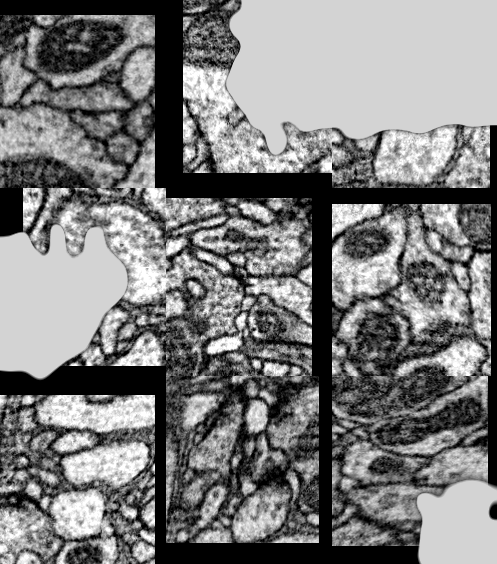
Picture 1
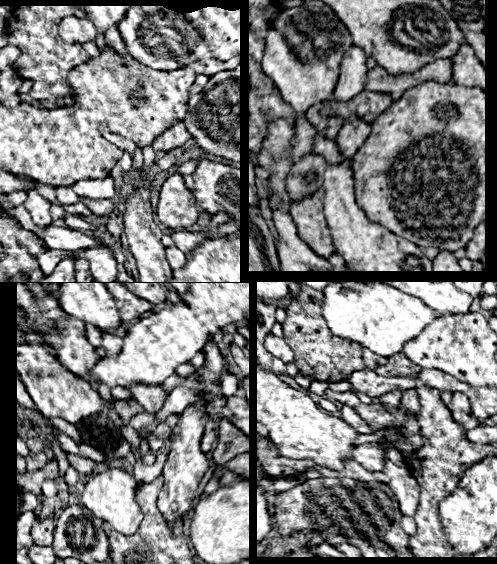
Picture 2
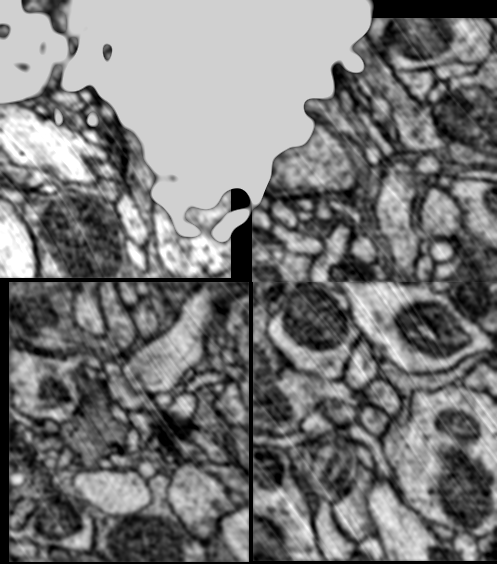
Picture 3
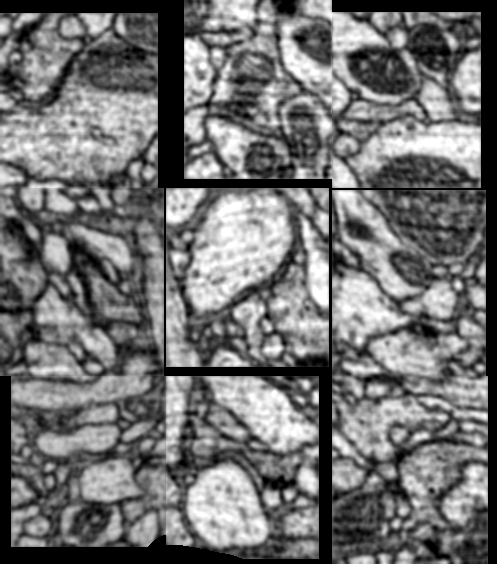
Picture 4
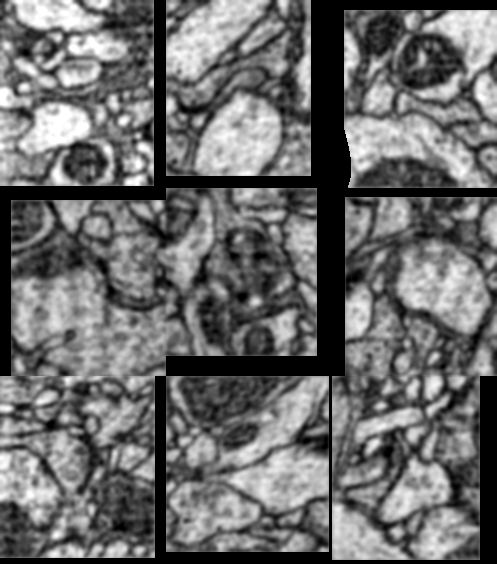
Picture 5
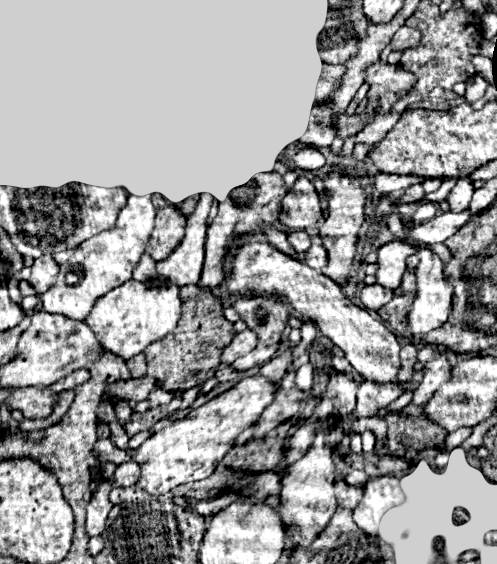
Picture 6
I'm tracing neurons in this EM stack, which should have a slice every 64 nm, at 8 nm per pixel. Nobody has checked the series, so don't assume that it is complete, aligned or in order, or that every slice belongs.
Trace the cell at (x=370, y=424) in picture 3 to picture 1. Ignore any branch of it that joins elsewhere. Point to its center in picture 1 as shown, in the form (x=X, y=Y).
(x=119, y=148)

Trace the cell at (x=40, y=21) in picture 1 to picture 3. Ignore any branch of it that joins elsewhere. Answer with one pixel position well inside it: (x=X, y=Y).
(x=442, y=282)

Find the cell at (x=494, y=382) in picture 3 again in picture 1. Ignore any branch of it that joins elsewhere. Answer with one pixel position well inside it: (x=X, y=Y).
(x=12, y=80)

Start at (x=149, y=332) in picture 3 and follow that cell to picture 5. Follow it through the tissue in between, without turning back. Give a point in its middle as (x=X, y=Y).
(x=362, y=474)

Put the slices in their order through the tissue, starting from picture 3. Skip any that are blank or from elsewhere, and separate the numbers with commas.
3, 6, 2, 5, 4, 1

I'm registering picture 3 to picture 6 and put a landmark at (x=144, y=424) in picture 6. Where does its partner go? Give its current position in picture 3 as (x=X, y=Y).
(x=77, y=120)

